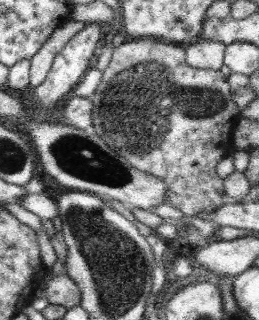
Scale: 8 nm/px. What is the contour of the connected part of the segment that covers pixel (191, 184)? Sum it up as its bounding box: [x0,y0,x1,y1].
[90,38,240,216]

